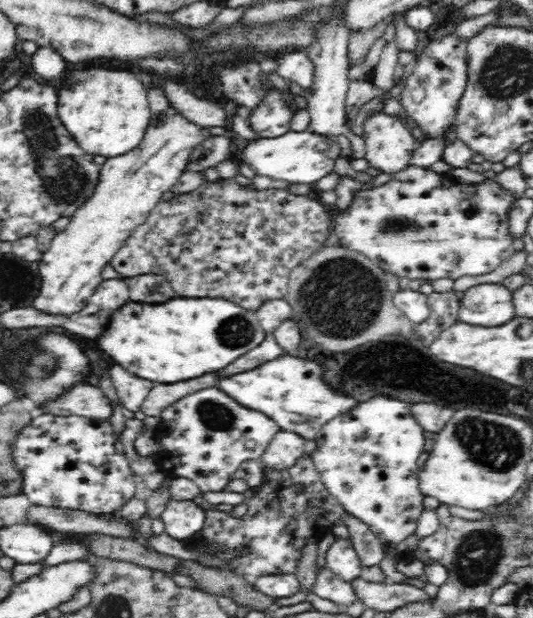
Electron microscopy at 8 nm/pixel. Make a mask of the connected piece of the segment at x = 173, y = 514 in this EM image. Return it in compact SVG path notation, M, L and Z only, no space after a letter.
M173 499L159 517L164 522L164 532L181 541L194 537L205 527L205 510L195 501Z

